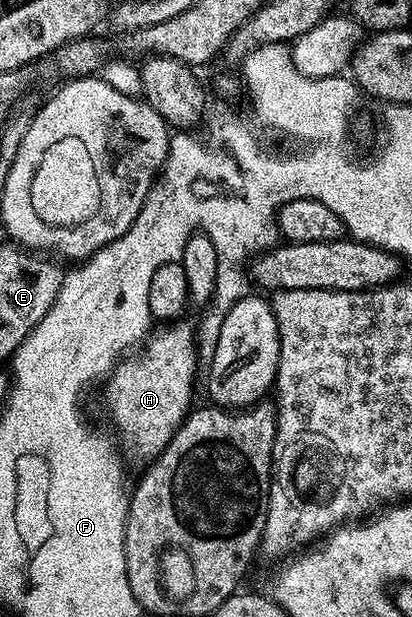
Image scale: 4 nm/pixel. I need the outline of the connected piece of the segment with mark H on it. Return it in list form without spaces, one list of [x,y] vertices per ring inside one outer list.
[[[180,318],[165,323],[160,329],[157,327],[143,341],[142,347],[125,356],[103,381],[108,416],[120,431],[122,444],[124,439],[123,447],[128,447],[136,456],[159,456],[193,411],[192,395],[196,392],[198,367],[197,329],[186,321]]]

